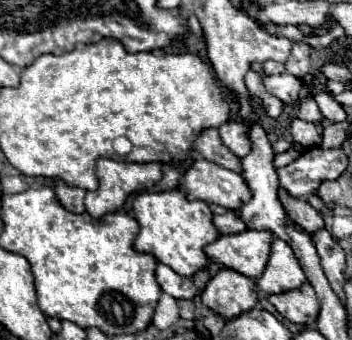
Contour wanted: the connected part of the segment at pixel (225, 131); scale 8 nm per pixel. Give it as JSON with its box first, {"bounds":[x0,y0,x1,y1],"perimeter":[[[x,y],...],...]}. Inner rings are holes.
{"bounds":[220,121,250,157],"perimeter":[[[236,121],[220,125],[220,139],[236,157],[244,157],[250,151],[250,145],[242,145],[242,129],[236,129]]]}

